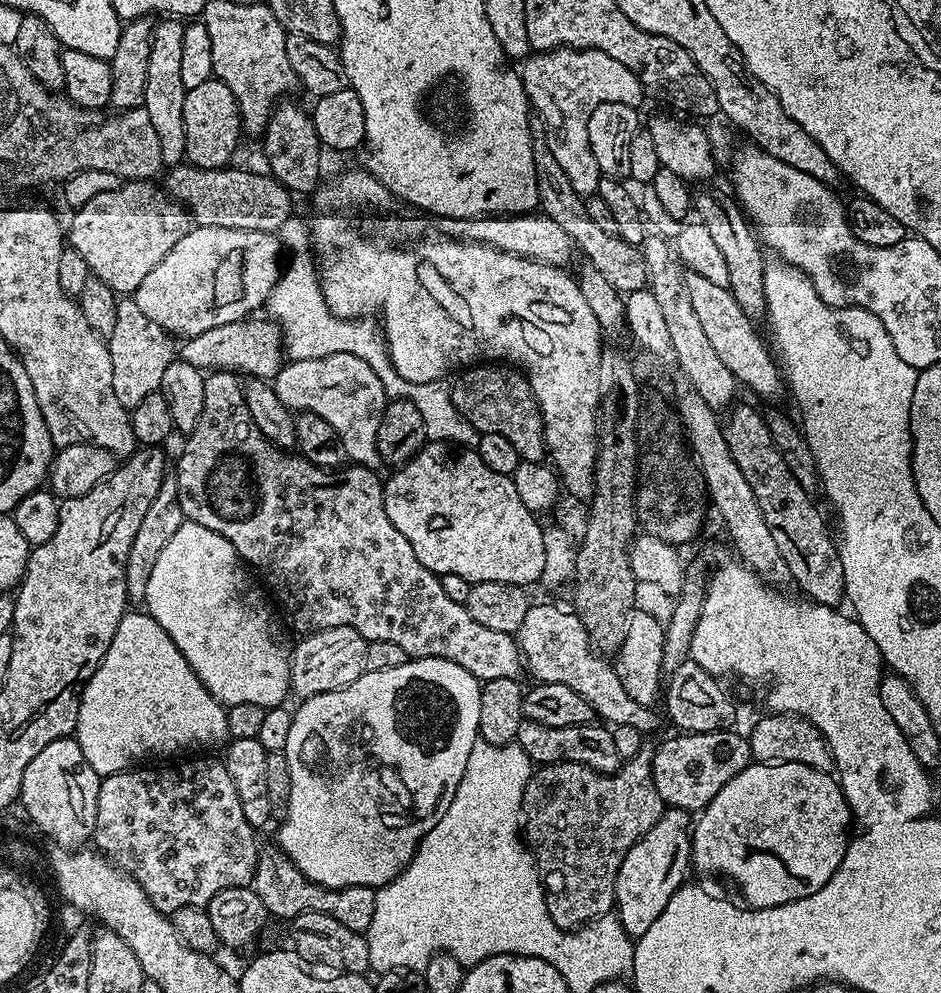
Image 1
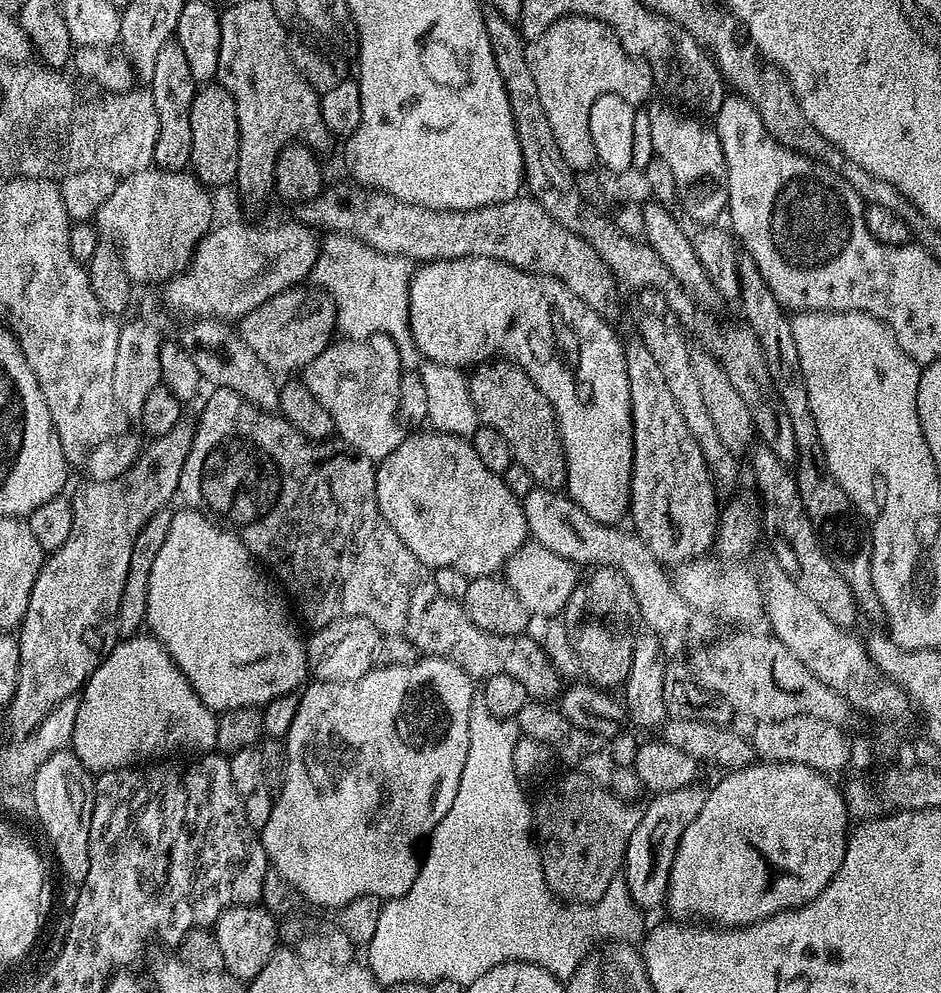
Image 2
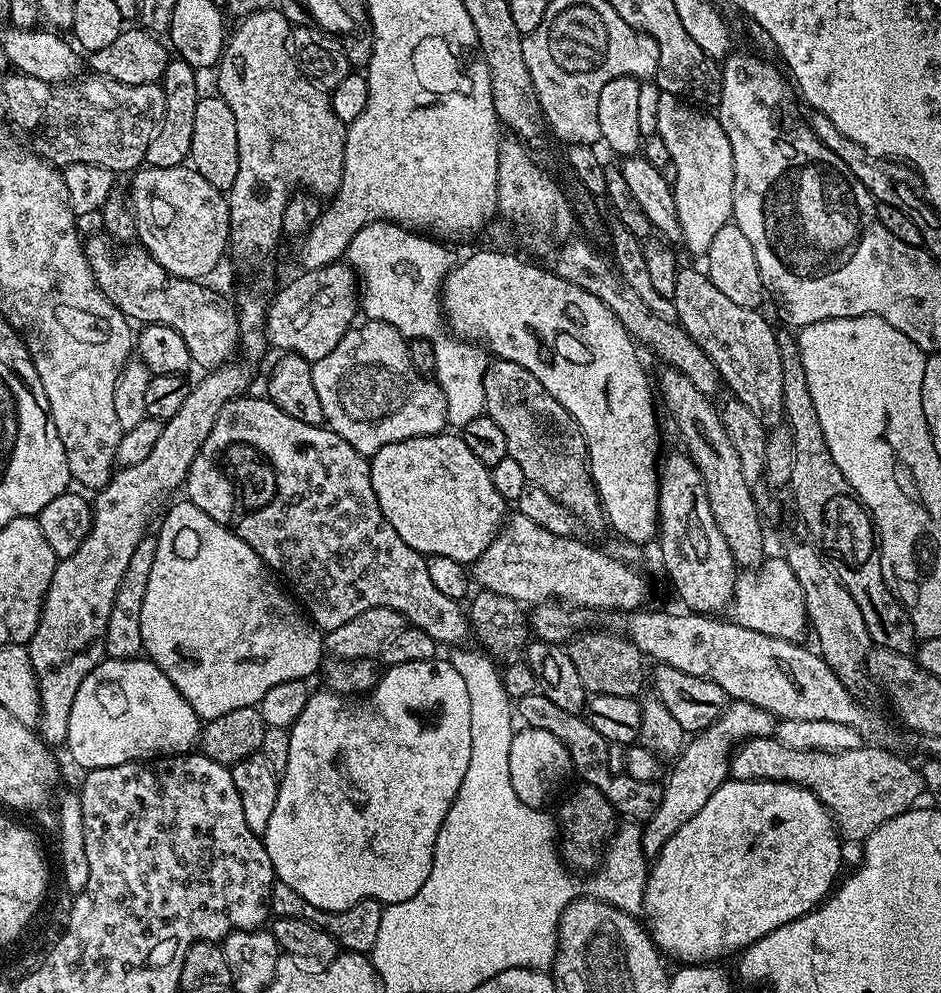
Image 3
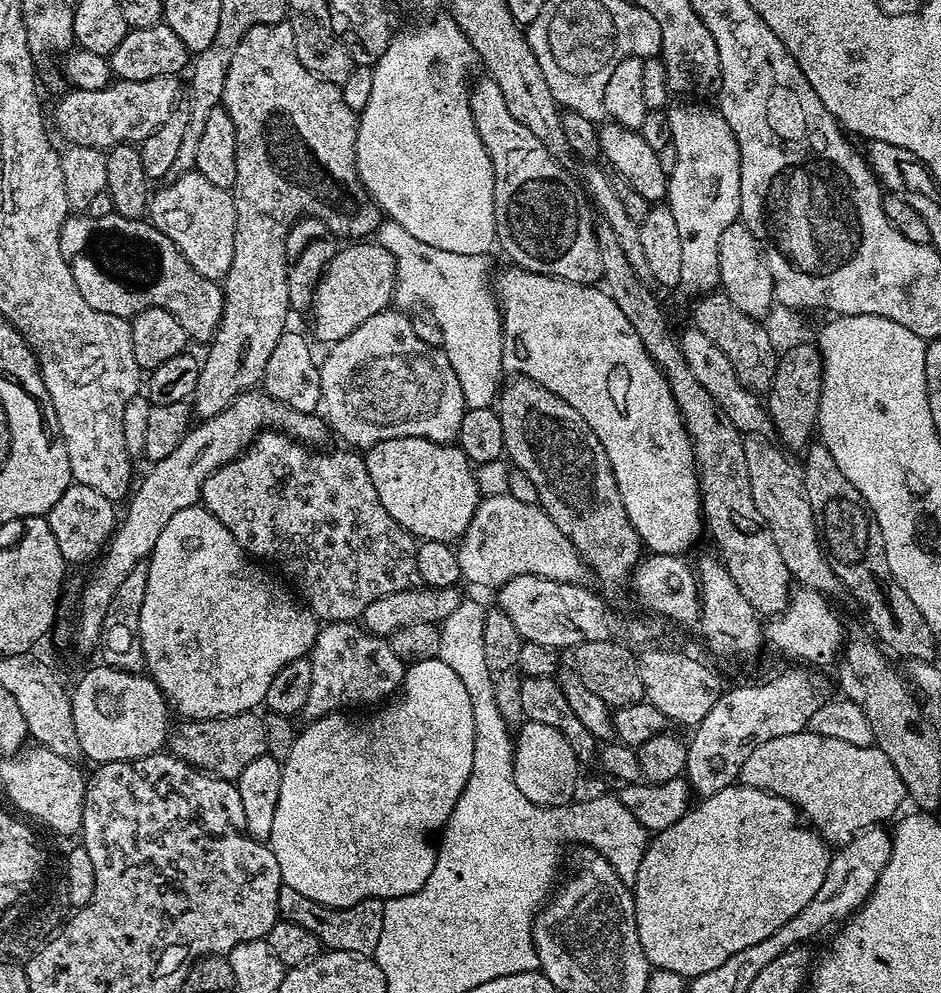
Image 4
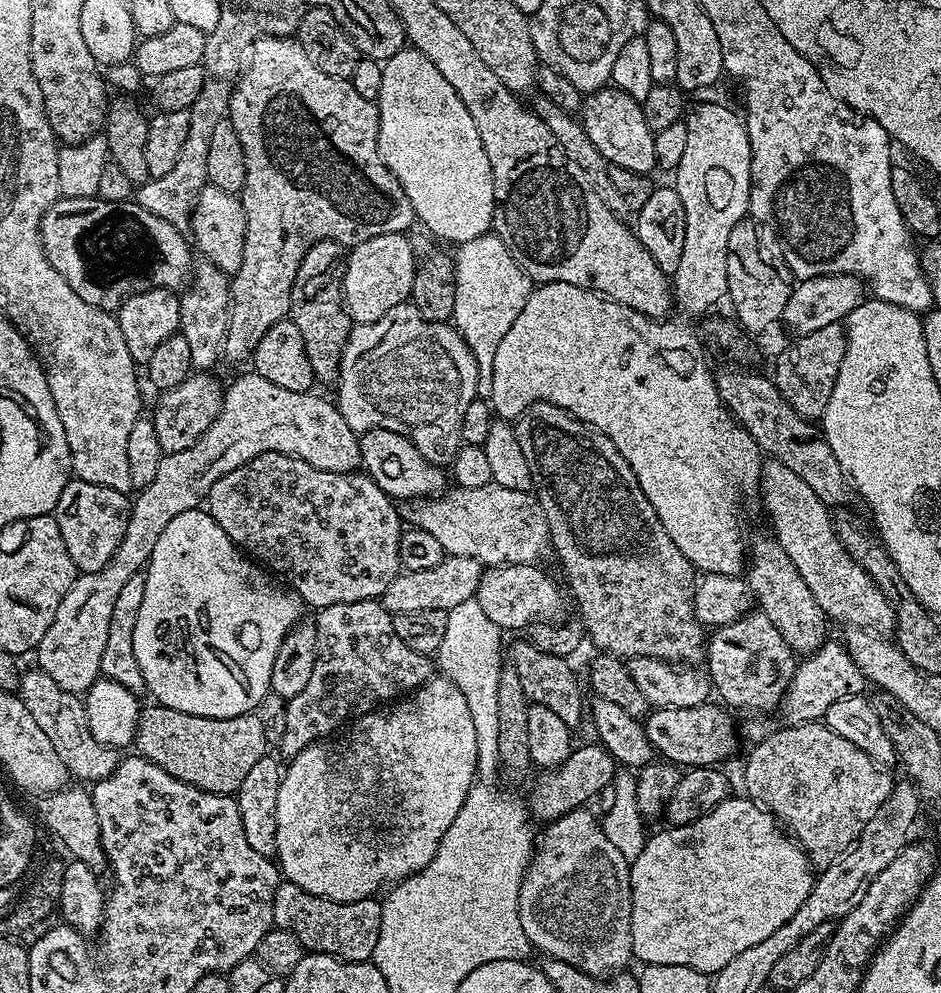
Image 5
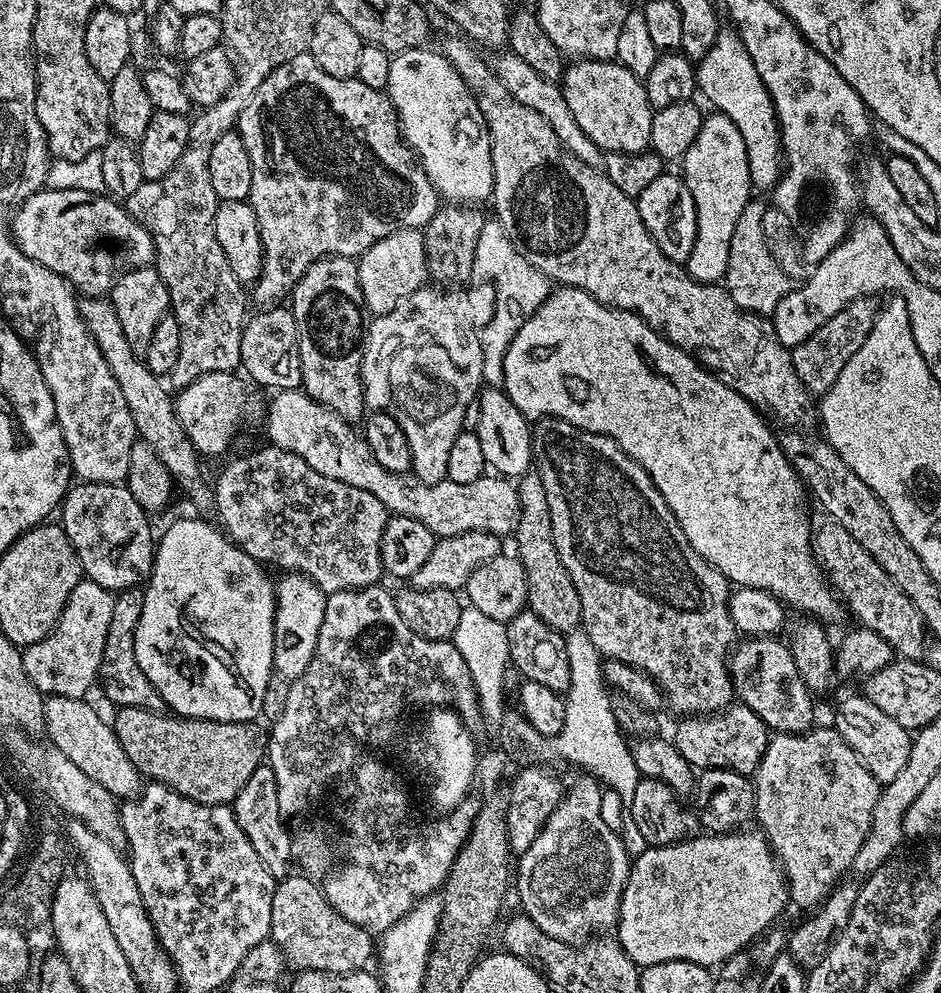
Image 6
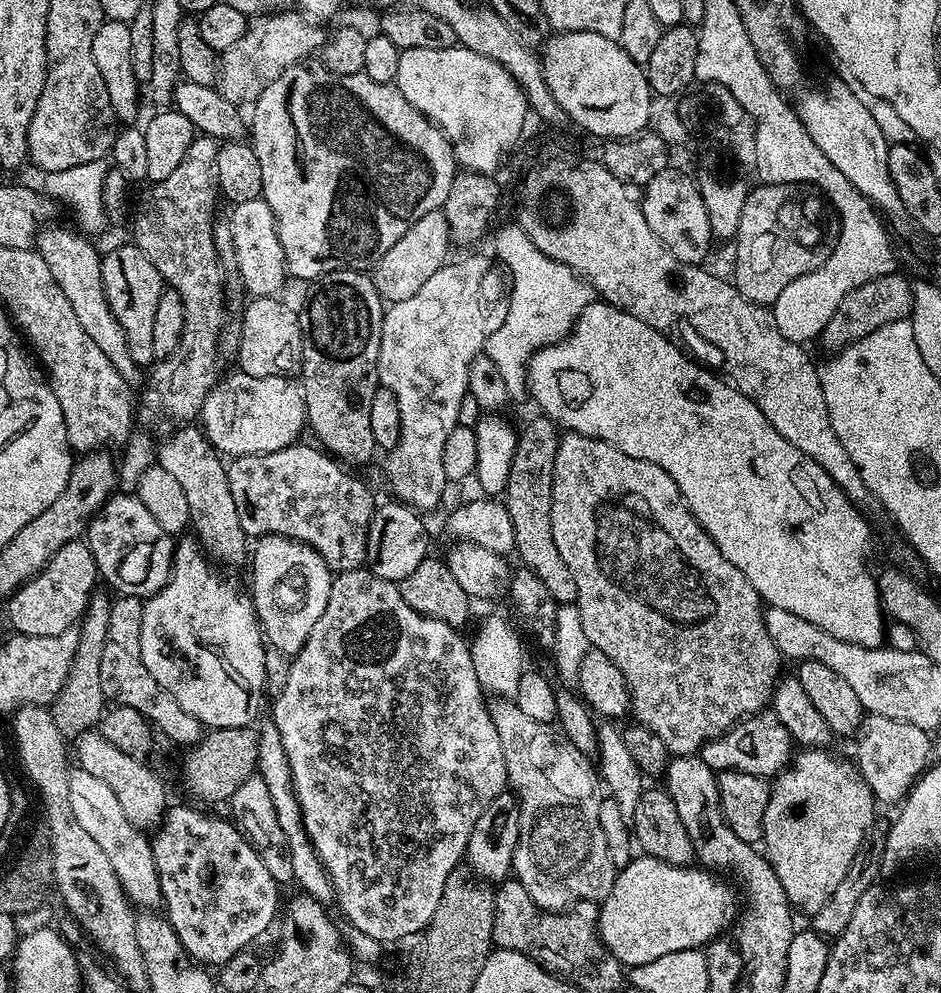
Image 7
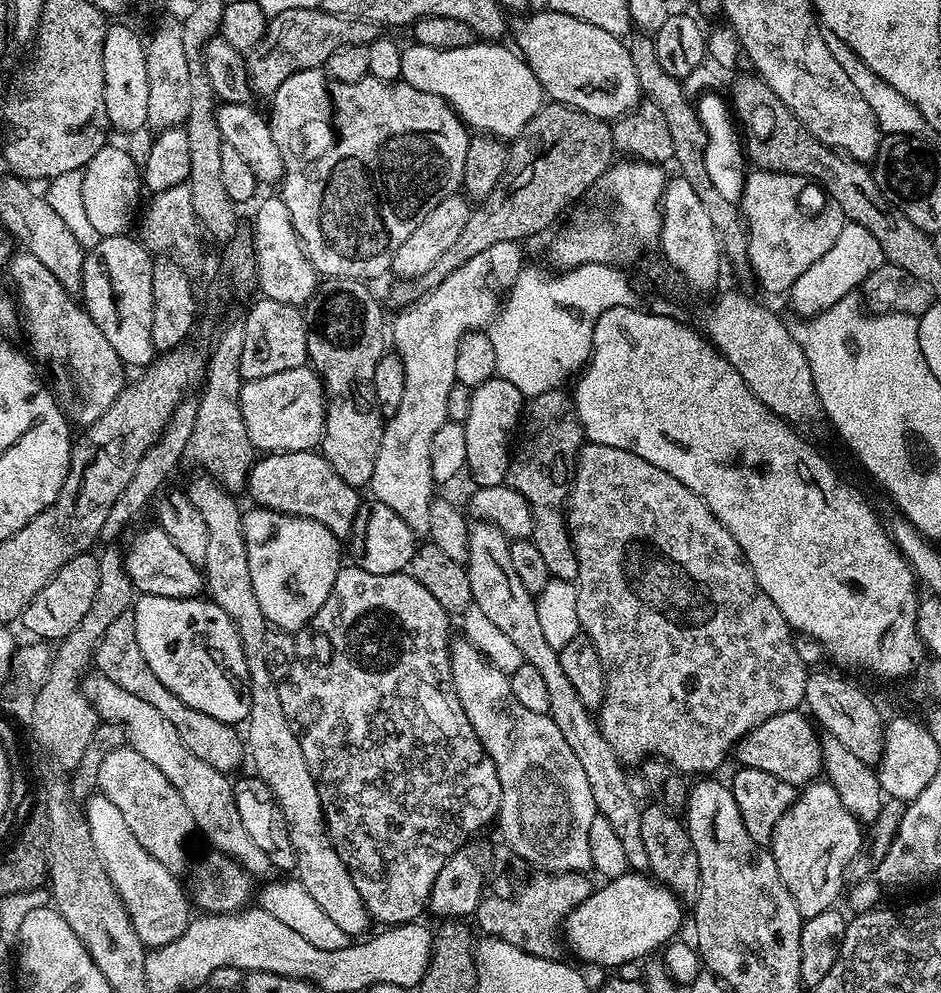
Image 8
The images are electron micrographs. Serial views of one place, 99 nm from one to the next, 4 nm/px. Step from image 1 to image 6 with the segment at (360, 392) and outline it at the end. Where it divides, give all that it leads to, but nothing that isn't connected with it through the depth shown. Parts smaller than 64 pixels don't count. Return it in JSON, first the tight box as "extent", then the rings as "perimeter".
{"extent":[360,286,484,484],"perimeter":[[[425,286],[414,290],[414,294],[410,294],[402,302],[398,302],[398,306],[394,306],[394,310],[390,310],[390,314],[375,317],[367,325],[362,337],[360,377],[364,387],[365,405],[373,412],[390,413],[398,422],[398,426],[402,426],[402,430],[406,434],[406,442],[410,442],[410,450],[412,451],[411,471],[416,479],[420,480],[423,484],[437,484],[439,480],[446,480],[448,478],[446,462],[450,462],[450,446],[454,446],[454,438],[458,438],[458,434],[464,431],[462,418],[465,417],[466,406],[477,399],[478,393],[484,384],[484,359],[482,358],[478,324],[472,321],[472,308],[468,305],[467,298],[460,292],[462,291],[441,290],[436,286]]]}

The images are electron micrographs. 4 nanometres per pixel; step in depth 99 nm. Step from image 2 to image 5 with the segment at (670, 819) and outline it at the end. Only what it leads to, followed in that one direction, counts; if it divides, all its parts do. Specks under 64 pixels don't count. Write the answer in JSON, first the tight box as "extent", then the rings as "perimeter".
{"extent":[782,642,866,724],"perimeter":[[[826,642],[811,656],[805,656],[796,665],[790,686],[784,695],[782,713],[788,724],[810,724],[819,721],[838,702],[838,698],[859,696],[865,691],[866,681],[862,670],[850,658],[847,647],[843,643]]]}

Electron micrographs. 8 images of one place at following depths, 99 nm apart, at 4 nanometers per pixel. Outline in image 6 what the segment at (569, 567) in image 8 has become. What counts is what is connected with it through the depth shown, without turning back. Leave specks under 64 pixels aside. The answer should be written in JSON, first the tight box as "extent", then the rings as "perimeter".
{"extent":[514,470,582,632],"perimeter":[[[530,470],[519,477],[516,493],[520,499],[520,517],[516,519],[514,552],[526,570],[527,607],[555,632],[575,632],[581,627],[582,598],[578,598],[578,590],[566,566],[562,566],[562,558],[558,558],[558,546],[554,546],[554,530],[550,526],[550,510],[546,506],[546,486],[542,486],[539,472]]]}

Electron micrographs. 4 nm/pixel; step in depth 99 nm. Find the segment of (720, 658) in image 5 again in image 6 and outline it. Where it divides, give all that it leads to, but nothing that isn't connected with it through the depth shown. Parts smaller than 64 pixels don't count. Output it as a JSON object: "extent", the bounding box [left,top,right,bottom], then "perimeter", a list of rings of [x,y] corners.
{"extent":[730,635,817,733],"perimeter":[[[775,635],[754,636],[735,645],[730,656],[732,687],[739,703],[744,704],[773,733],[806,732],[817,723],[814,693],[802,682],[792,651]]]}

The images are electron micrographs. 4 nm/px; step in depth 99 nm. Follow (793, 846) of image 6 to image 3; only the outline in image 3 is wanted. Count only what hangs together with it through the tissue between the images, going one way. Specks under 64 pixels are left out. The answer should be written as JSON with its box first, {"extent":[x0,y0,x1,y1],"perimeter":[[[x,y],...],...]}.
{"extent":[730,736,925,841],"perimeter":[[[755,736],[753,740],[745,740],[733,751],[730,757],[730,776],[733,780],[785,780],[787,784],[801,784],[810,789],[826,806],[832,816],[836,831],[845,841],[867,840],[869,834],[878,830],[882,822],[894,818],[903,812],[917,807],[920,795],[925,795],[924,777],[911,764],[911,759],[895,752],[887,752],[881,748],[861,746],[854,750],[794,750],[790,746],[782,746],[772,736]]]}

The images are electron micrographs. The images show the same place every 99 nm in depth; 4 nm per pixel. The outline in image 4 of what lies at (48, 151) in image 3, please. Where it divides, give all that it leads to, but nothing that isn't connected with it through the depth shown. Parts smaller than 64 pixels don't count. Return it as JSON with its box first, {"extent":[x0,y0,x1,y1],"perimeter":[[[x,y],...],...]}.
{"extent":[52,76,182,150],"perimeter":[[[163,76],[162,78],[146,78],[146,82],[116,80],[102,90],[84,90],[73,87],[59,97],[61,100],[57,102],[52,116],[56,119],[57,130],[65,136],[65,141],[101,150],[110,149],[116,144],[136,146],[150,134],[154,134],[154,130],[162,126],[162,122],[166,122],[166,118],[170,118],[170,114],[178,106],[179,100],[176,99],[179,96],[181,99],[182,96],[182,88],[180,92],[178,81],[176,76]]]}

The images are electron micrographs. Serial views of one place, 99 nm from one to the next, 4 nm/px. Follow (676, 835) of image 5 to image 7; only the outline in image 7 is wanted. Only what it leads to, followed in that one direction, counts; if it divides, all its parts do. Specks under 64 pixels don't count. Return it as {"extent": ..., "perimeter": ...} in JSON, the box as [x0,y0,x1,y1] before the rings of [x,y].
{"extent":[598,854,738,968],"perimeter":[[[643,854],[631,859],[616,873],[610,894],[600,904],[598,931],[600,940],[628,968],[653,962],[662,954],[691,948],[703,949],[725,931],[738,916],[738,892],[731,888],[715,871],[700,866],[679,868],[670,866],[653,856]]]}

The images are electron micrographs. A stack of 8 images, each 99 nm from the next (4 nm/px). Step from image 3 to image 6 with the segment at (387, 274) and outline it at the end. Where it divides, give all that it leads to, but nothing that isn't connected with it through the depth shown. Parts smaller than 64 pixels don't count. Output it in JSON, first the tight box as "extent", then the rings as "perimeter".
{"extent":[474,218,550,386],"perimeter":[[[495,218],[485,219],[482,232],[479,235],[474,262],[480,272],[484,271],[492,279],[496,287],[496,309],[488,320],[488,325],[479,329],[482,358],[484,359],[484,384],[500,386],[504,382],[504,359],[510,342],[514,342],[514,334],[533,316],[546,302],[550,294],[550,281],[547,276],[530,266],[524,255],[514,246],[507,236],[506,230]]]}

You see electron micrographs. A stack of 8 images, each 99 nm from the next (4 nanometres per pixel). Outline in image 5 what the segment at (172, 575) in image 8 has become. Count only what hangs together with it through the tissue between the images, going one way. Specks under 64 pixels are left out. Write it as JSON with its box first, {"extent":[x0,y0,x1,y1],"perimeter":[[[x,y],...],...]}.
{"extent":[55,478,130,573],"perimeter":[[[75,478],[69,479],[68,485],[62,490],[62,498],[58,498],[56,503],[55,517],[58,522],[58,530],[62,530],[62,542],[66,542],[66,550],[70,550],[70,558],[74,558],[74,566],[77,573],[93,572],[94,570],[102,570],[102,566],[106,566],[110,562],[110,558],[114,554],[114,550],[118,550],[118,546],[122,542],[122,534],[126,534],[126,522],[130,511],[130,500],[125,493],[118,490],[110,490],[110,486],[98,486],[94,482],[86,482]]]}

